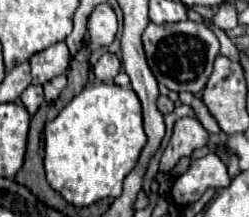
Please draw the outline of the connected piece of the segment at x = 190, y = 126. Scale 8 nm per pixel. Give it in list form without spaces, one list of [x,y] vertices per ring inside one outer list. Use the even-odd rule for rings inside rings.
[[[180,118],[174,124],[172,140],[168,142],[162,160],[160,160],[160,172],[170,172],[180,158],[190,156],[194,150],[206,146],[208,132],[196,118]]]

